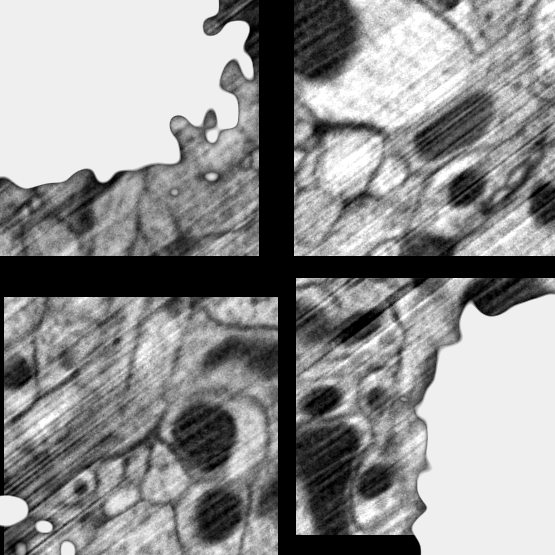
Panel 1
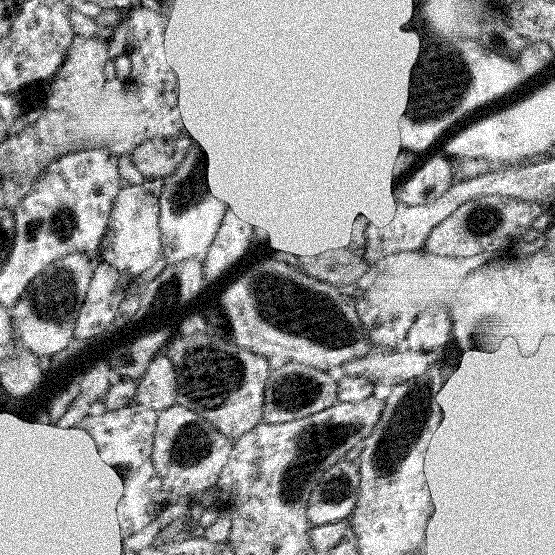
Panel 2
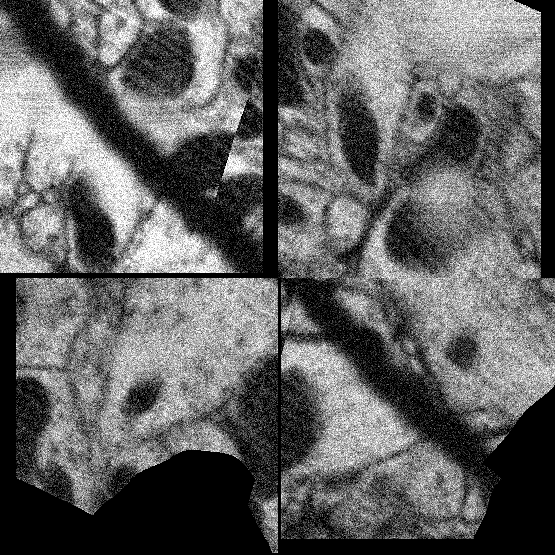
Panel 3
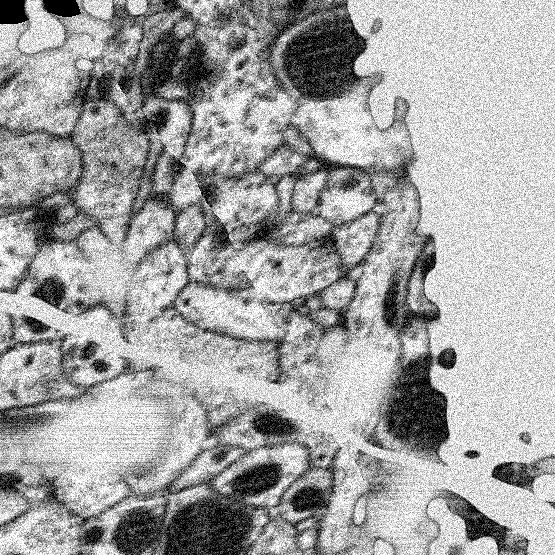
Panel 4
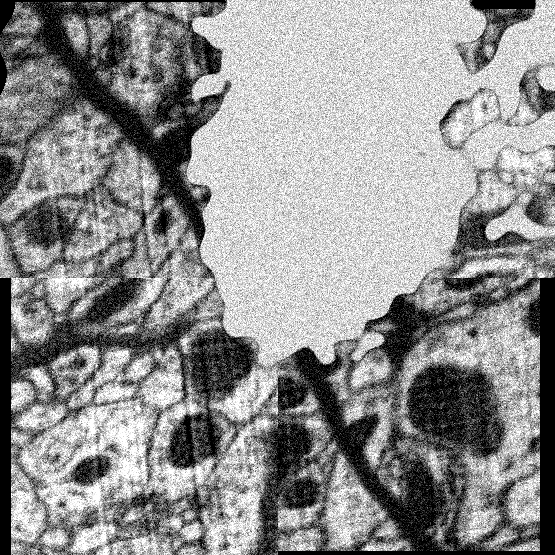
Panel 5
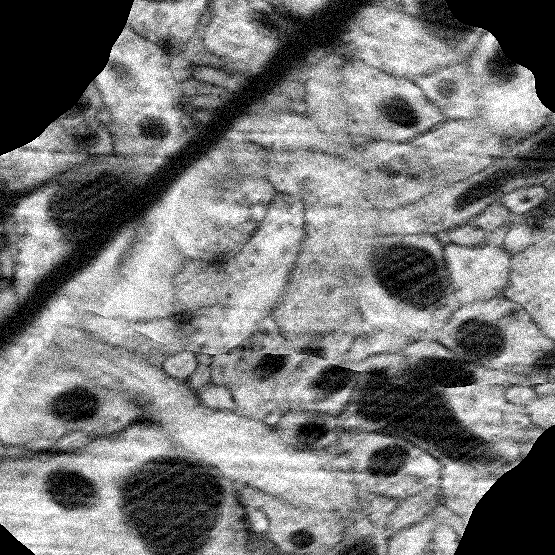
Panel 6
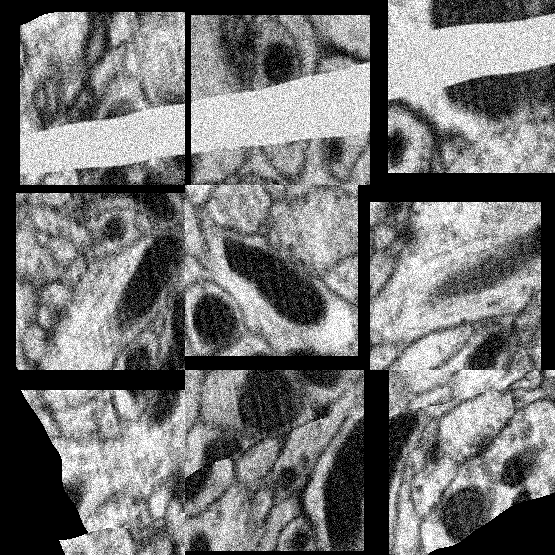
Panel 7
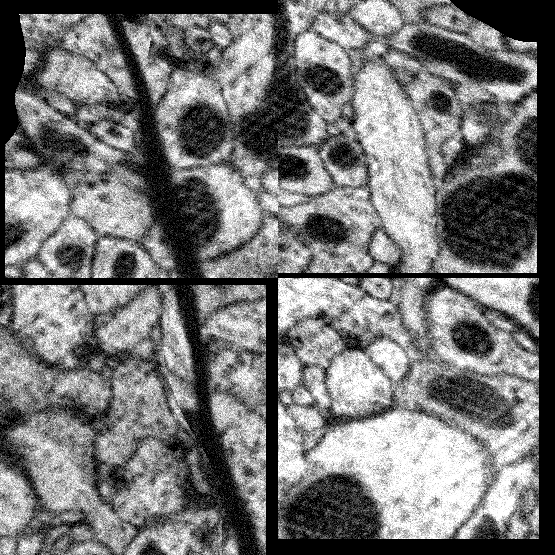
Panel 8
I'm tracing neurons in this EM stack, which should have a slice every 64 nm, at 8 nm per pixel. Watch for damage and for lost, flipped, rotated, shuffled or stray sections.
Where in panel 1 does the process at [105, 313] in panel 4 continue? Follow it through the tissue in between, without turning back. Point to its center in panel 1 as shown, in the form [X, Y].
[93, 376]

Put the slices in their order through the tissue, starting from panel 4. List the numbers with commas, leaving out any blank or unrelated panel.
4, 6, 8, 1, 5, 3, 2, 7

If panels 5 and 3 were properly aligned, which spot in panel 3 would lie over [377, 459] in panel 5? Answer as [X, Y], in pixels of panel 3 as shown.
[394, 149]

